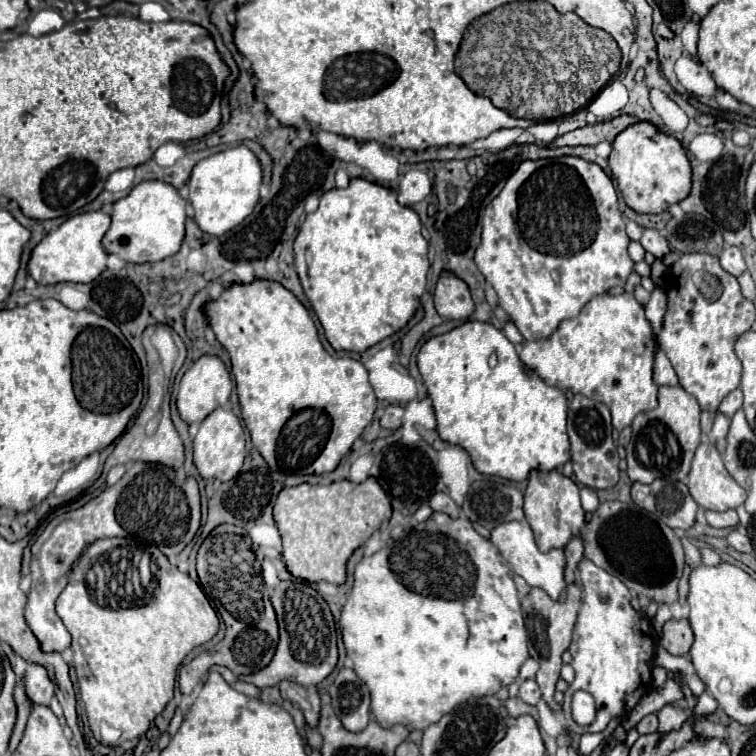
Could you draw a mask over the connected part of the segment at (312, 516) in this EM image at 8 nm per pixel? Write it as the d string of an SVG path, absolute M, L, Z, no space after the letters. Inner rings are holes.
M374 477L360 485L340 481L324 487L308 483L286 487L274 505L274 521L284 543L284 563L294 577L310 583L328 581L342 585L346 581L346 561L352 551L358 549L384 519L390 519L390 515L390 499Z

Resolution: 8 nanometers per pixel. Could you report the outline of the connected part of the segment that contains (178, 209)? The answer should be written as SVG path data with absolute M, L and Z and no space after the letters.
M142 181L126 197L112 205L110 229L106 231L102 245L106 253L114 253L128 263L162 261L180 249L184 239L186 201L178 191L162 181Z

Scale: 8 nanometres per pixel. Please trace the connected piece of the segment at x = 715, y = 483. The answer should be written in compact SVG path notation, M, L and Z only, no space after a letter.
M708 441L696 449L686 485L692 499L710 511L736 509L746 499L746 491L730 477L720 453Z

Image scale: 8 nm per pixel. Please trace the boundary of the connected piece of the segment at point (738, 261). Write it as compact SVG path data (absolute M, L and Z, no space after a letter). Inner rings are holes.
M724 247L724 251L718 255L718 259L720 259L722 269L734 277L738 277L746 271L746 263L744 263L744 257L738 247Z

